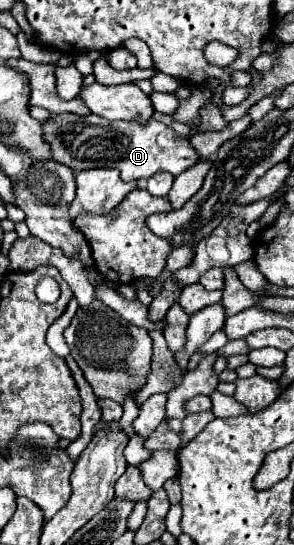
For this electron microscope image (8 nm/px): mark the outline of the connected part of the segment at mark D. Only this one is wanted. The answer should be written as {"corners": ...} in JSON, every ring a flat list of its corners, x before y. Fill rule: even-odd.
{"corners":[[60,113,42,123,42,137,52,149,52,159,68,165,74,173,96,167,114,167,120,171,122,181,148,179,158,171,178,175,186,171,186,167,200,161,200,155,190,149,188,139,178,137,170,127,154,119,150,119,146,125,136,125,126,121,106,121,94,113],[82,121,86,121,86,125,82,125]]}

